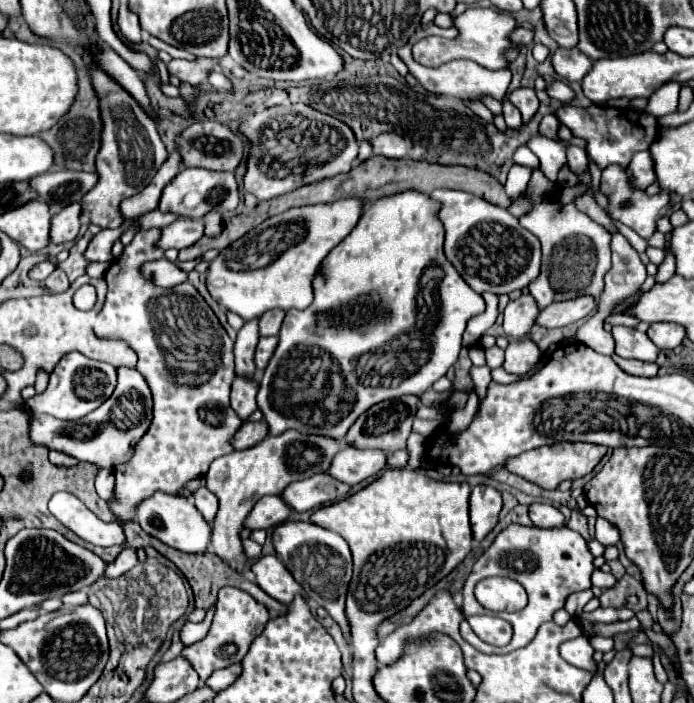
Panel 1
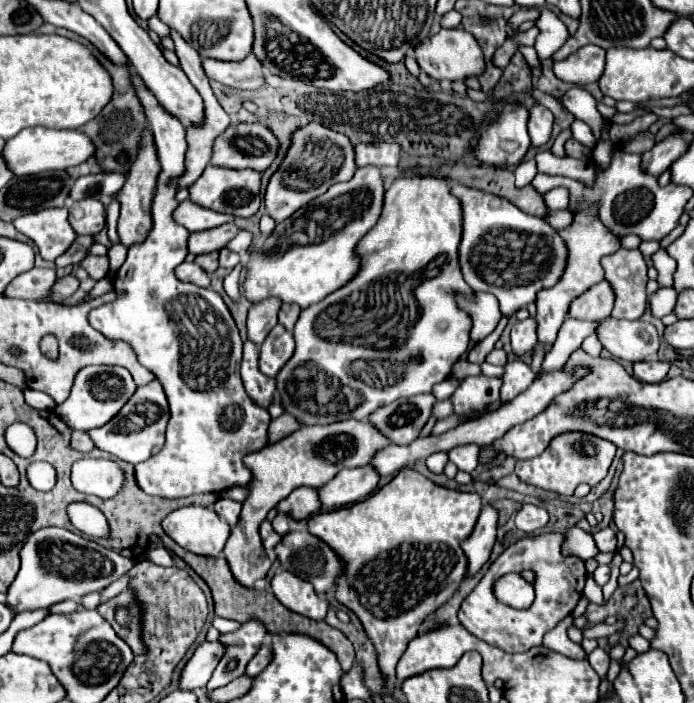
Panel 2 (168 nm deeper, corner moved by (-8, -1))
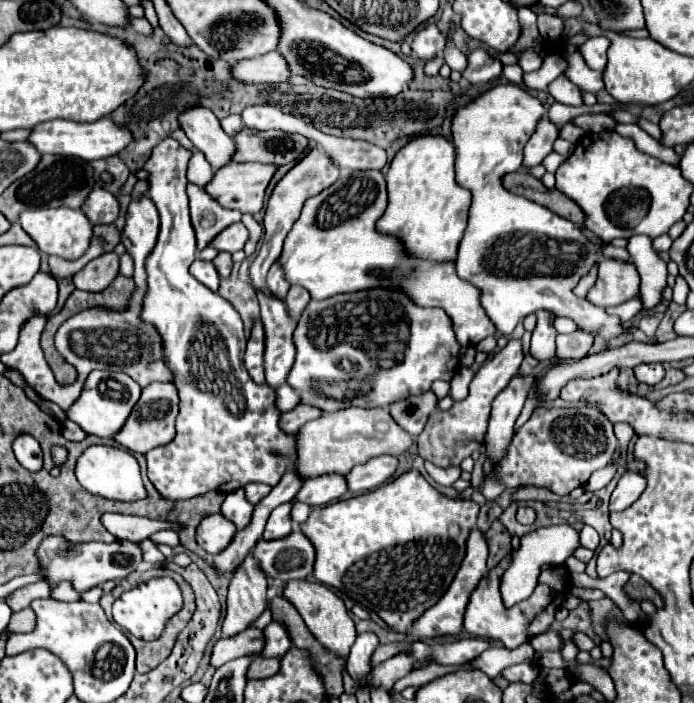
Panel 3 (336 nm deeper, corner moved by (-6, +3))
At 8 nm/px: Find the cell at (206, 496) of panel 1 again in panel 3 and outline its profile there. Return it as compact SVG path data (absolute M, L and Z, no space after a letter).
M238 489L238 491L230 493L226 497L226 501L222 503L222 515L226 519L230 519L238 529L242 529L250 523L252 511L254 511L254 505L248 503L248 499L244 495L244 489Z

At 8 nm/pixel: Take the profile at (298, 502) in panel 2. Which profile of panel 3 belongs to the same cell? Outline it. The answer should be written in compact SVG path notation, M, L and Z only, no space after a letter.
M320 475L316 479L308 479L298 491L296 499L308 503L310 507L322 507L346 493L344 475Z

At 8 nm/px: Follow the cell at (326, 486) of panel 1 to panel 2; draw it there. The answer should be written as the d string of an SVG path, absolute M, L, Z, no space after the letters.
M372 467L344 469L336 479L330 479L324 487L318 487L322 507L344 507L368 497L378 483L378 473Z

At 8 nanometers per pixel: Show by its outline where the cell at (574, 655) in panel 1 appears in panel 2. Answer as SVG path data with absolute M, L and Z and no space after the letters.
M566 617L566 621L562 621L558 627L548 631L544 635L544 643L542 645L552 649L552 651L558 651L558 653L562 653L562 655L566 655L570 659L586 659L584 647L580 643L570 641L568 635L566 635L566 629L568 629L570 623L572 623L572 617Z

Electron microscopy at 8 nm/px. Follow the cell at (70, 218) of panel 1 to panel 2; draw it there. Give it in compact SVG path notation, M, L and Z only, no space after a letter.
M82 199L72 203L68 221L78 235L96 235L106 225L106 209L96 199Z

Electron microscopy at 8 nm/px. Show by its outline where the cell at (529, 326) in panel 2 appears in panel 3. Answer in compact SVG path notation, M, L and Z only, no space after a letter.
M510 339L508 345L498 351L492 359L488 359L476 373L474 381L470 383L470 393L466 399L456 401L448 411L436 411L430 415L422 435L418 435L416 445L418 453L424 461L430 461L438 467L450 467L450 465L460 465L466 457L470 457L474 451L478 451L484 443L486 427L488 427L488 417L490 417L490 405L494 397L510 383L510 379L518 373L518 367L522 363L522 345L520 341Z

